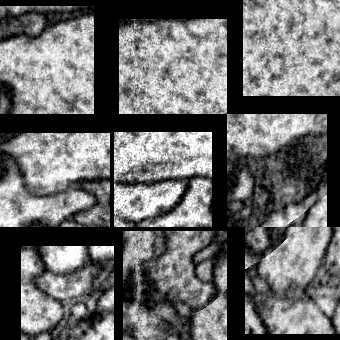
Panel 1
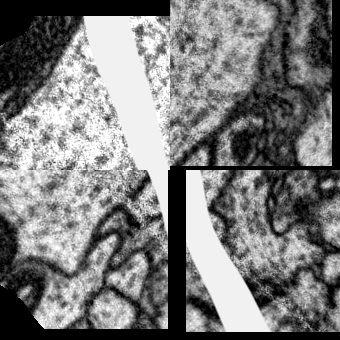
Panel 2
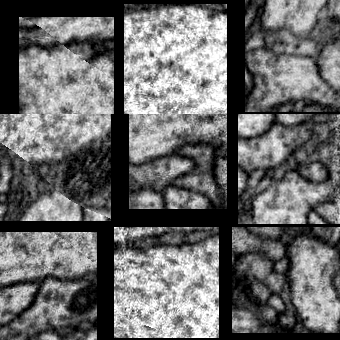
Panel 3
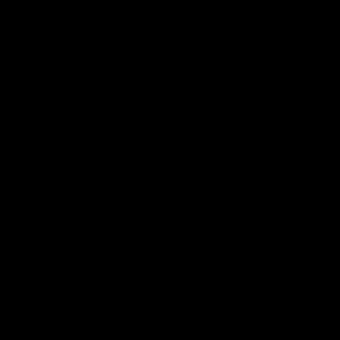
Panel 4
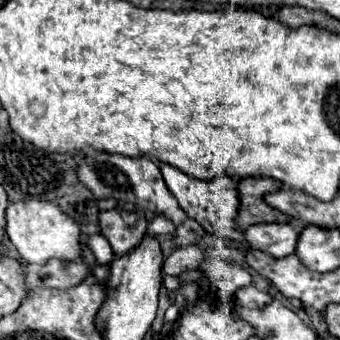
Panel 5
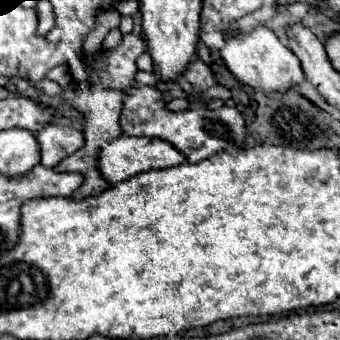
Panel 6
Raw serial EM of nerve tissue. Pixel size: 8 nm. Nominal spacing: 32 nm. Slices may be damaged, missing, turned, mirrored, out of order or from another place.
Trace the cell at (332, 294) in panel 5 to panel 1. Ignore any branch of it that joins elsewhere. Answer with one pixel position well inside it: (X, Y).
(61, 287)

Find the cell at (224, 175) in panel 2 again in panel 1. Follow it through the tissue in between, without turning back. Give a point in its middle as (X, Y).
(135, 202)

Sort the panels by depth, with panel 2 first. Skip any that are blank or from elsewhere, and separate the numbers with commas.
2, 1, 6, 3, 5

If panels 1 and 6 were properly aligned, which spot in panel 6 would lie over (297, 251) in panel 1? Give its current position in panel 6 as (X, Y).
(260, 57)

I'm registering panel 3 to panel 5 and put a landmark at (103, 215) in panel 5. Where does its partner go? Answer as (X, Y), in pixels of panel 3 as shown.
(3, 207)

